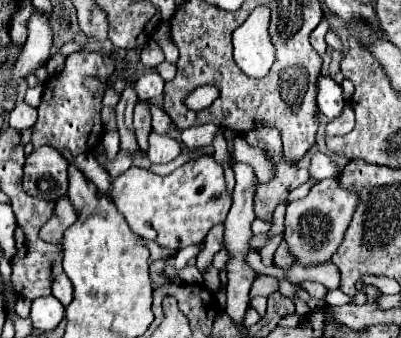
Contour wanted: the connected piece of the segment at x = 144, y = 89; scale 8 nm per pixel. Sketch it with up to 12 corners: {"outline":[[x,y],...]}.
{"outline":[[156,71],[138,77],[138,99],[162,97],[164,79]]}

